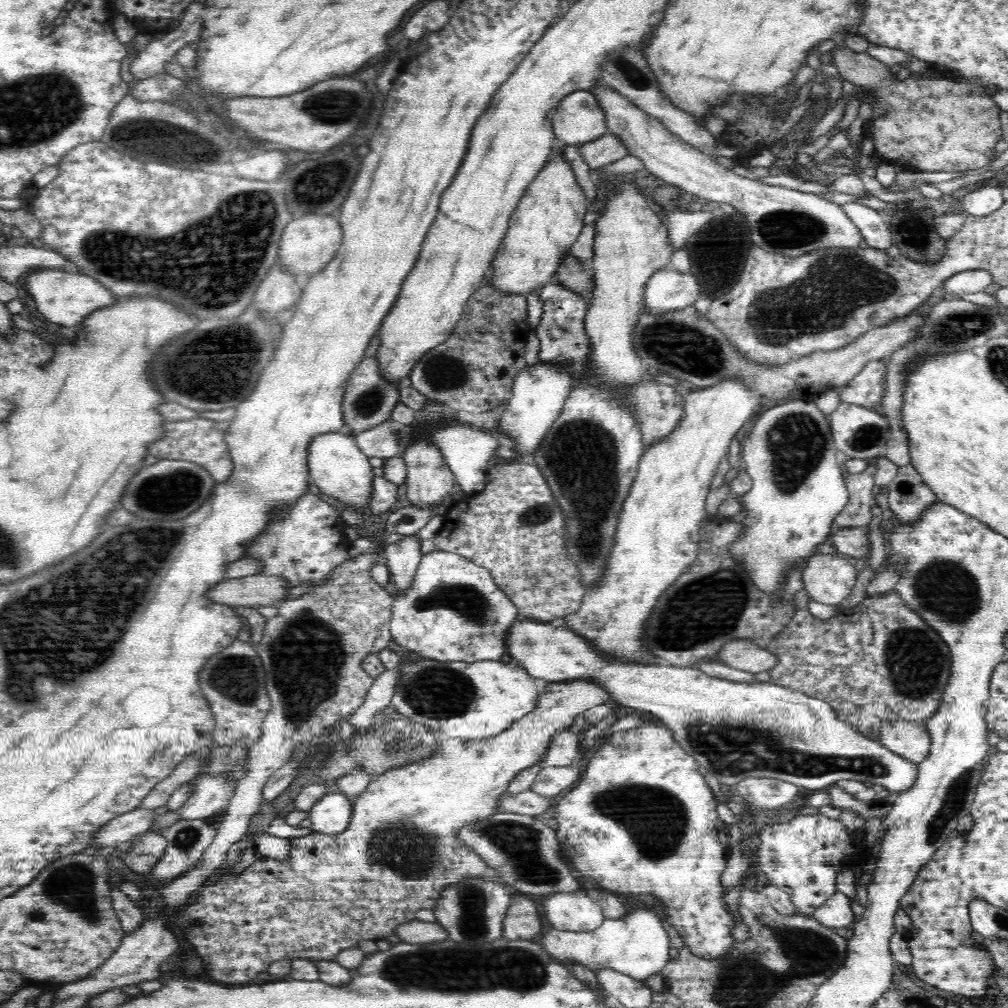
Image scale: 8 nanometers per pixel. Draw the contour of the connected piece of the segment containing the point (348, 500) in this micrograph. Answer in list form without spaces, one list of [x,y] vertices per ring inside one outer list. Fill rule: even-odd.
[[[328,432],[316,436],[308,446],[308,472],[311,484],[322,492],[337,498],[345,508],[366,512],[372,496],[373,467],[360,447],[356,444],[355,437],[338,433]]]

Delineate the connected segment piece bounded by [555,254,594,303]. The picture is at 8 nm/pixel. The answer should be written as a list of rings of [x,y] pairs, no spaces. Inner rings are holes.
[[[568,254],[561,260],[555,278],[556,283],[563,284],[576,294],[581,294],[583,298],[587,298],[589,303],[592,290],[594,290],[594,277],[586,272],[586,268],[574,255]]]

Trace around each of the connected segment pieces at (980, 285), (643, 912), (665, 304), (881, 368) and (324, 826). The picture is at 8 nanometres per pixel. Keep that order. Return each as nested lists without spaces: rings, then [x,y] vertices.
[[[984,269],[957,272],[947,278],[938,288],[936,298],[951,297],[952,294],[980,292],[993,282],[992,274]]]
[[[640,908],[622,918],[605,918],[596,930],[590,932],[579,933],[553,928],[540,935],[537,940],[554,960],[568,966],[568,969],[572,964],[581,964],[592,971],[610,969],[620,974],[627,974],[640,982],[645,982],[649,976],[660,975],[664,966],[671,960],[670,955],[668,955],[670,954],[671,944],[667,931],[668,927],[656,913],[656,909]]]
[[[671,265],[656,271],[646,283],[643,305],[652,315],[686,308],[700,296],[696,277],[689,271],[680,273]]]
[[[885,360],[868,363],[850,382],[839,389],[841,402],[866,408],[879,406],[885,391],[886,367]]]
[[[334,790],[318,798],[309,810],[312,832],[340,834],[352,819],[353,801]]]

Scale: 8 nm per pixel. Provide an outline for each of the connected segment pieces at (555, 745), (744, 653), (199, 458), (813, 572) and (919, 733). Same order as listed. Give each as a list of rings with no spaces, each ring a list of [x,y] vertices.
[[[575,729],[556,732],[550,740],[550,746],[544,755],[543,762],[547,766],[553,766],[555,769],[565,769],[574,762],[578,756],[581,735]]]
[[[742,639],[730,640],[720,648],[718,656],[724,664],[751,673],[766,672],[777,664],[776,655],[768,649]]]
[[[192,418],[192,420],[167,421],[164,427],[164,438],[152,442],[148,446],[148,454],[158,459],[179,460],[192,462],[203,466],[215,480],[223,483],[230,478],[233,471],[233,462],[225,441],[224,428],[218,422],[211,419]]]
[[[816,553],[809,557],[802,571],[803,589],[808,593],[809,600],[838,605],[850,596],[858,576],[853,560],[840,554]]]
[[[887,720],[879,728],[877,741],[890,752],[914,764],[922,762],[930,752],[931,740],[924,722]]]

